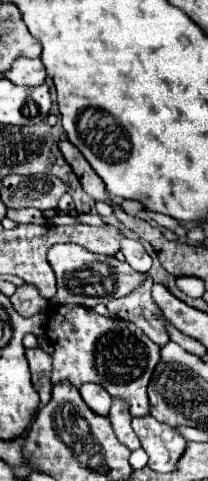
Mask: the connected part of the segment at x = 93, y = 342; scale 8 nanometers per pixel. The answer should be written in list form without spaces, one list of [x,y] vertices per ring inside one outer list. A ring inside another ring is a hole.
[[[49,306],[47,310],[45,336],[53,342],[53,372],[51,380],[57,384],[61,380],[81,386],[85,382],[95,382],[103,386],[113,398],[121,396],[129,402],[133,416],[149,414],[147,384],[161,358],[161,348],[131,322],[111,320],[95,314],[85,306]]]

